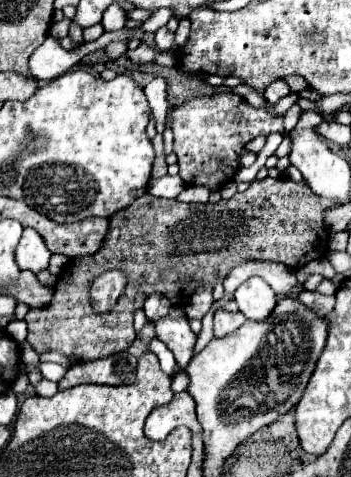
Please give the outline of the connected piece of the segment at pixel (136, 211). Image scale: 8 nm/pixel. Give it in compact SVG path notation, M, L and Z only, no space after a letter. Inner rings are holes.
M263 178L249 184L249 188L243 194L235 194L229 200L219 200L215 204L187 204L179 200L167 200L157 198L149 192L139 196L131 206L115 212L109 218L109 232L101 244L101 248L83 258L73 258L65 272L59 276L55 284L53 300L43 308L31 308L25 316L29 324L27 342L33 346L37 354L57 350L65 354L67 358L75 362L91 362L99 358L107 358L115 352L123 352L129 348L129 344L135 338L133 330L133 312L143 306L145 298L149 294L163 294L171 300L173 306L179 302L183 304L187 300L187 294L191 290L197 290L201 284L219 284L227 276L227 272L249 260L267 260L267 262L281 262L287 268L301 268L307 262L315 258L323 258L329 250L327 240L329 232L323 224L323 212L327 208L333 208L333 202L327 202L325 198L319 198L311 192L305 184L295 184L289 178ZM109 270L121 270L127 276L127 286L123 294L119 296L115 308L111 312L99 314L91 308L89 302L89 288L93 280Z

